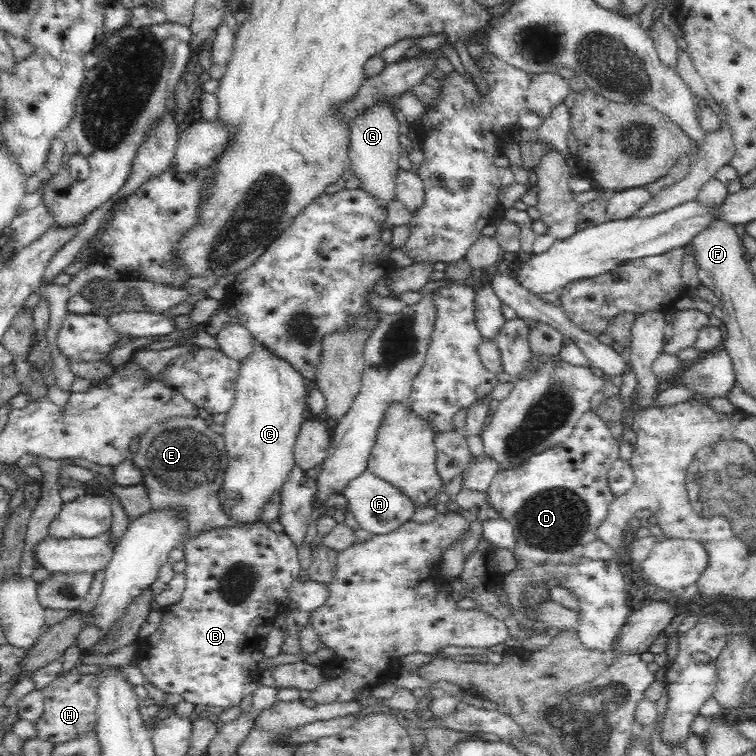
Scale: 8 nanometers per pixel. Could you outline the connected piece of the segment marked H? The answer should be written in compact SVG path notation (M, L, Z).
M71 670L62 672L46 688L42 688L44 709L43 713L33 722L36 729L35 737L56 745L82 738L86 734L95 734L100 684L98 674L81 675L81 672Z

